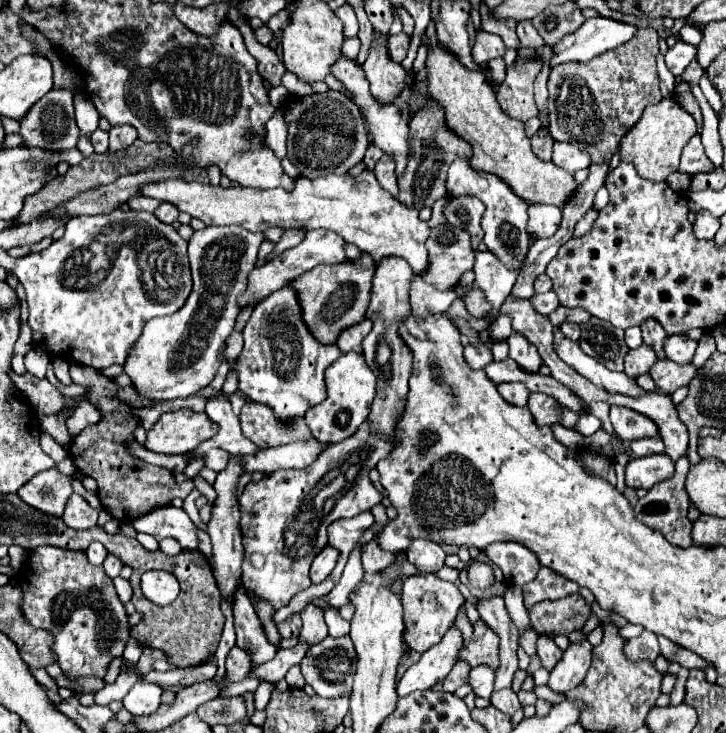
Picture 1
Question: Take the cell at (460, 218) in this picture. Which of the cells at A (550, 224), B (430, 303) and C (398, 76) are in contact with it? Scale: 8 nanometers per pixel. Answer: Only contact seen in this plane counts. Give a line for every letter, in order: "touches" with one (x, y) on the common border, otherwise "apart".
A: apart
B: apart
C: apart

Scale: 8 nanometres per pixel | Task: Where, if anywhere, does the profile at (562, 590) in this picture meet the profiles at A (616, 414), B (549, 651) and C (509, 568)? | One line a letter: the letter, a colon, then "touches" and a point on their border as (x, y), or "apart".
A: apart
B: apart
C: touches (533, 578)

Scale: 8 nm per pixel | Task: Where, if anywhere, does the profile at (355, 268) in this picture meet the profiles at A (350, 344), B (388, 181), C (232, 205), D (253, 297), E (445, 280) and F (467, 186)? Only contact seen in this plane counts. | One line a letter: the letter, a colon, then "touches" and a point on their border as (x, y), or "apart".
A: touches (349, 327)
B: apart
C: touches (370, 256)
D: touches (318, 265)
E: apart
F: apart

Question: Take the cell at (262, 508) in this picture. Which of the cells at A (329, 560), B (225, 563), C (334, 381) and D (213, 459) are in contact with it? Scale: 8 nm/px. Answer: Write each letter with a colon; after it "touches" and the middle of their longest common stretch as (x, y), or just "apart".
A: touches (311, 564)
B: touches (242, 541)
C: touches (350, 435)
D: apart

